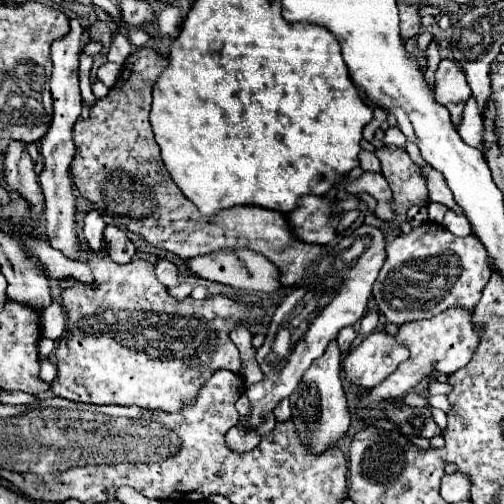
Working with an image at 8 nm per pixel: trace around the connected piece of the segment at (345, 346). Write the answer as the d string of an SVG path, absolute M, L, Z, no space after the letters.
M352 326L350 328L342 328L338 332L338 346L340 346L340 350L348 352L350 346L352 346L352 342L354 342L354 338L356 338L356 332L354 332Z

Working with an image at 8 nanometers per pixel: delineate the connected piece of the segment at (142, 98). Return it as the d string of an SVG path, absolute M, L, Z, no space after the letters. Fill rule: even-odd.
M148 46L132 50L108 96L94 102L88 118L76 122L76 158L70 166L74 186L102 214L114 218L118 228L138 234L156 248L174 252L180 258L214 252L222 246L250 248L278 268L282 286L298 284L306 268L324 252L322 246L296 240L284 214L256 206L236 206L216 216L202 216L168 176L148 120L152 86L166 64L168 60Z

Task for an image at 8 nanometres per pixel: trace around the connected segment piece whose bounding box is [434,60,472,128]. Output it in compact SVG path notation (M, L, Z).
M442 60L436 70L434 98L438 104L448 108L454 128L458 128L462 122L462 112L470 94L472 92L468 88L466 76L460 72L460 68L450 60Z

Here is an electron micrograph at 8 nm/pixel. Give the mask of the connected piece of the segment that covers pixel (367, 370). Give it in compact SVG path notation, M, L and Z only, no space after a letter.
M376 330L344 356L344 378L354 386L374 388L406 358L408 348L400 346L396 338L388 336L384 330Z

